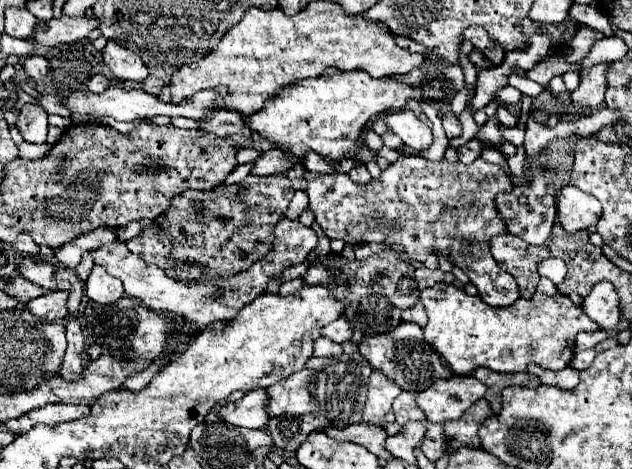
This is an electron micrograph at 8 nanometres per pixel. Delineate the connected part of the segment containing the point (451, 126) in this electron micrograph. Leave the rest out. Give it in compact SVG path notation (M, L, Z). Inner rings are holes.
M446 112L446 114L442 116L442 122L444 122L444 132L446 132L448 138L458 138L458 136L462 134L462 124L460 124L460 120L456 118L454 112Z

